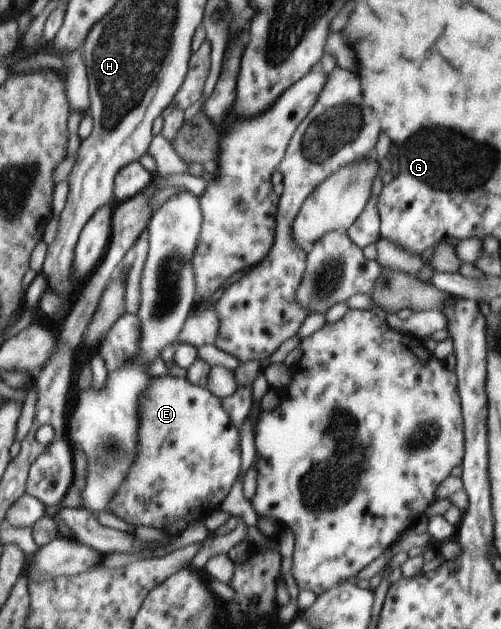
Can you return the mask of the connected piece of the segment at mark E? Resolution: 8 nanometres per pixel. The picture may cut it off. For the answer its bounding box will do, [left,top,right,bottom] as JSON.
[110,377,240,529]

